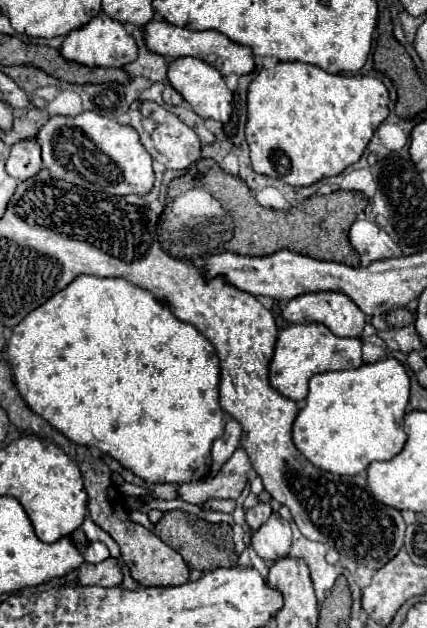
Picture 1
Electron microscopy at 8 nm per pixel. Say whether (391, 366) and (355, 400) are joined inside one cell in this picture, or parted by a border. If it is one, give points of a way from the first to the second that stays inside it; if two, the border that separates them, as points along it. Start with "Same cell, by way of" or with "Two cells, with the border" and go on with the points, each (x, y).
Same cell, by way of (355, 399)

